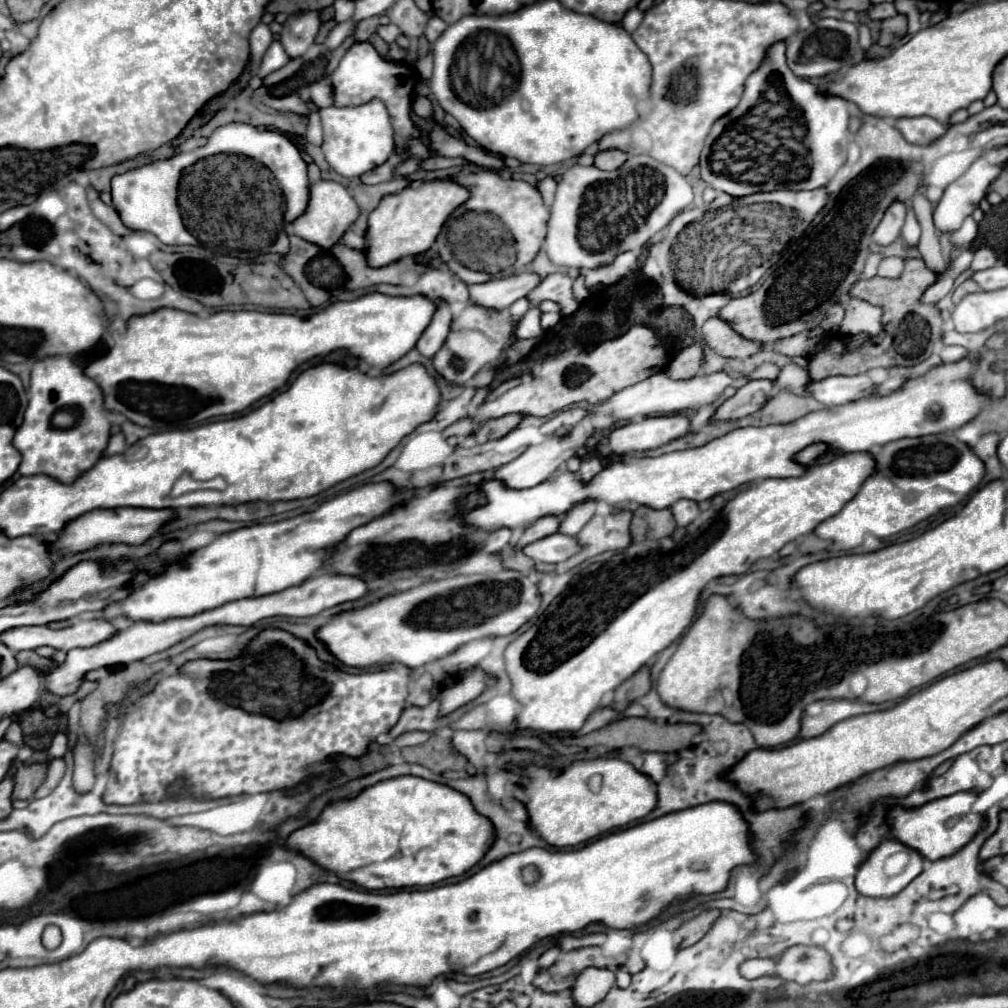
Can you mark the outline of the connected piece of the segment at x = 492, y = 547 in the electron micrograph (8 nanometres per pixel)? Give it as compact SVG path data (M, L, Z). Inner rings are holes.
M495 530L487 536L485 540L485 546L483 546L483 552L485 554L495 554L499 550L503 550L513 538L513 532L511 530Z

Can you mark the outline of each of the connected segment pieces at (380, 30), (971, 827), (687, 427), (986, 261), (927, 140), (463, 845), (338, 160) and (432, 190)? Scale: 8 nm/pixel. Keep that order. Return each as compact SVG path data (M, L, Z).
M385 24L385 26L377 26L377 34L385 40L385 42L393 42L399 34L401 34L401 30L397 28L397 26L393 26L393 24Z
M957 792L953 796L927 802L921 808L913 808L913 810L893 808L889 814L891 834L899 838L903 844L919 850L927 860L939 860L939 858L953 856L967 842L975 838L975 834L981 830L981 824L985 820L983 814L971 812L971 806L975 800L977 800L977 792Z
M685 414L645 418L641 422L629 422L621 428L615 428L611 436L597 446L597 454L609 456L609 454L655 450L677 438L687 436L689 432L691 432L691 420Z
M979 248L979 250L975 252L973 262L971 262L971 270L973 270L973 272L977 272L977 270L987 270L987 268L995 266L995 262L997 262L997 258L995 258L995 254L993 254L991 248Z
M917 116L917 118L899 118L897 120L897 130L903 134L903 138L911 144L919 144L919 146L929 146L933 142L937 142L947 128L931 118L931 116Z
M417 776L391 778L363 790L351 802L335 802L325 808L315 824L293 832L287 840L289 846L299 848L301 854L315 860L319 866L335 872L343 880L357 882L367 890L431 886L461 876L483 860L493 842L495 828L491 820L481 816L465 794Z
M371 100L363 106L349 106L349 108L321 108L321 126L323 126L323 154L329 166L345 176L345 178L359 178L361 174L381 166L387 162L395 148L393 128L387 114L387 108L379 100Z
M431 180L425 182L419 190L405 188L399 194L385 196L379 206L369 214L369 226L365 232L367 246L365 258L371 268L387 266L399 258L423 254L429 250L441 232L441 226L449 214L467 200L467 190L451 180Z

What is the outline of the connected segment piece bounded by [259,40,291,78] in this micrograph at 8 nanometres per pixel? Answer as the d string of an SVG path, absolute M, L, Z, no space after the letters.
M275 40L275 42L271 44L271 48L267 50L265 58L263 58L263 64L261 64L261 68L259 68L259 78L265 78L265 76L269 76L271 72L283 68L289 60L291 60L291 58L289 58L287 52L283 50L283 44L281 44L279 40Z

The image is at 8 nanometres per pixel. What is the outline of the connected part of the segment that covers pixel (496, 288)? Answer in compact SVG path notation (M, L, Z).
M523 272L511 278L497 278L483 284L471 284L469 294L471 294L473 304L483 306L487 310L501 312L509 308L515 300L525 298L539 282L541 278L537 274Z

